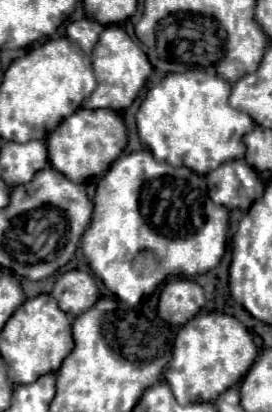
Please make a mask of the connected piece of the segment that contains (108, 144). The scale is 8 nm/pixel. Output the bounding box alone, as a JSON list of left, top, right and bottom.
[47,108,127,182]

